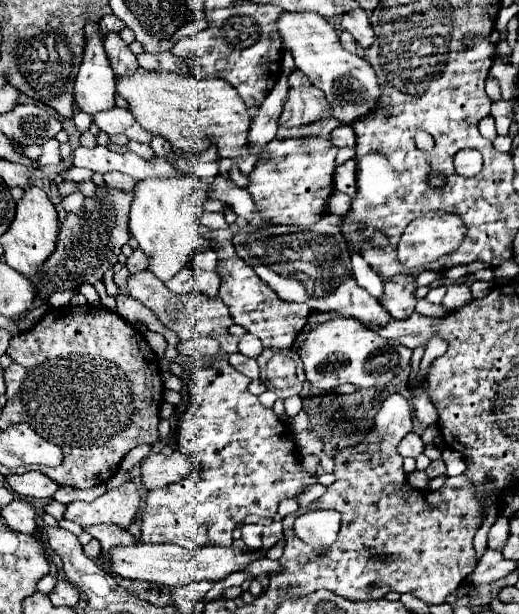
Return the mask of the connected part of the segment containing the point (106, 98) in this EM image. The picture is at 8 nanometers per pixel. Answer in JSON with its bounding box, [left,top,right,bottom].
[74,21,114,115]

